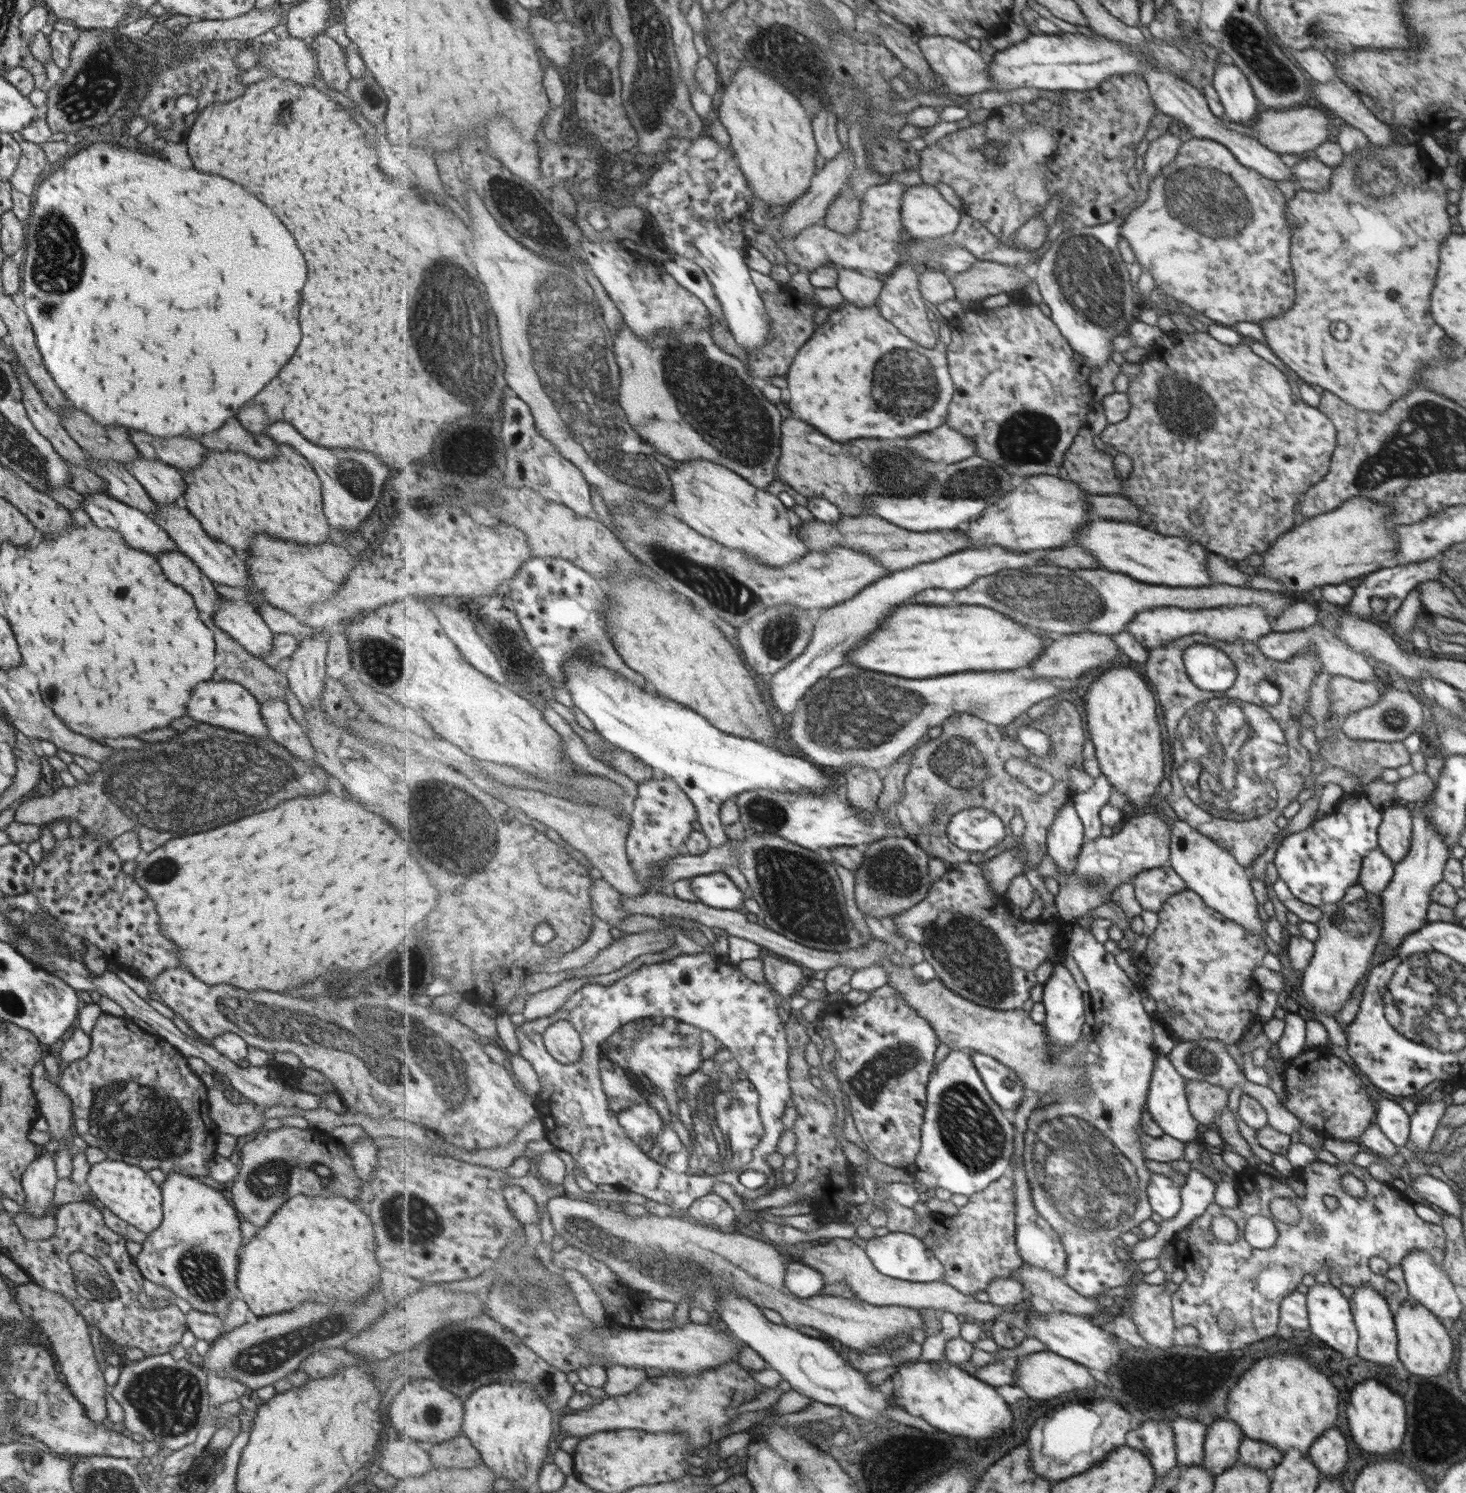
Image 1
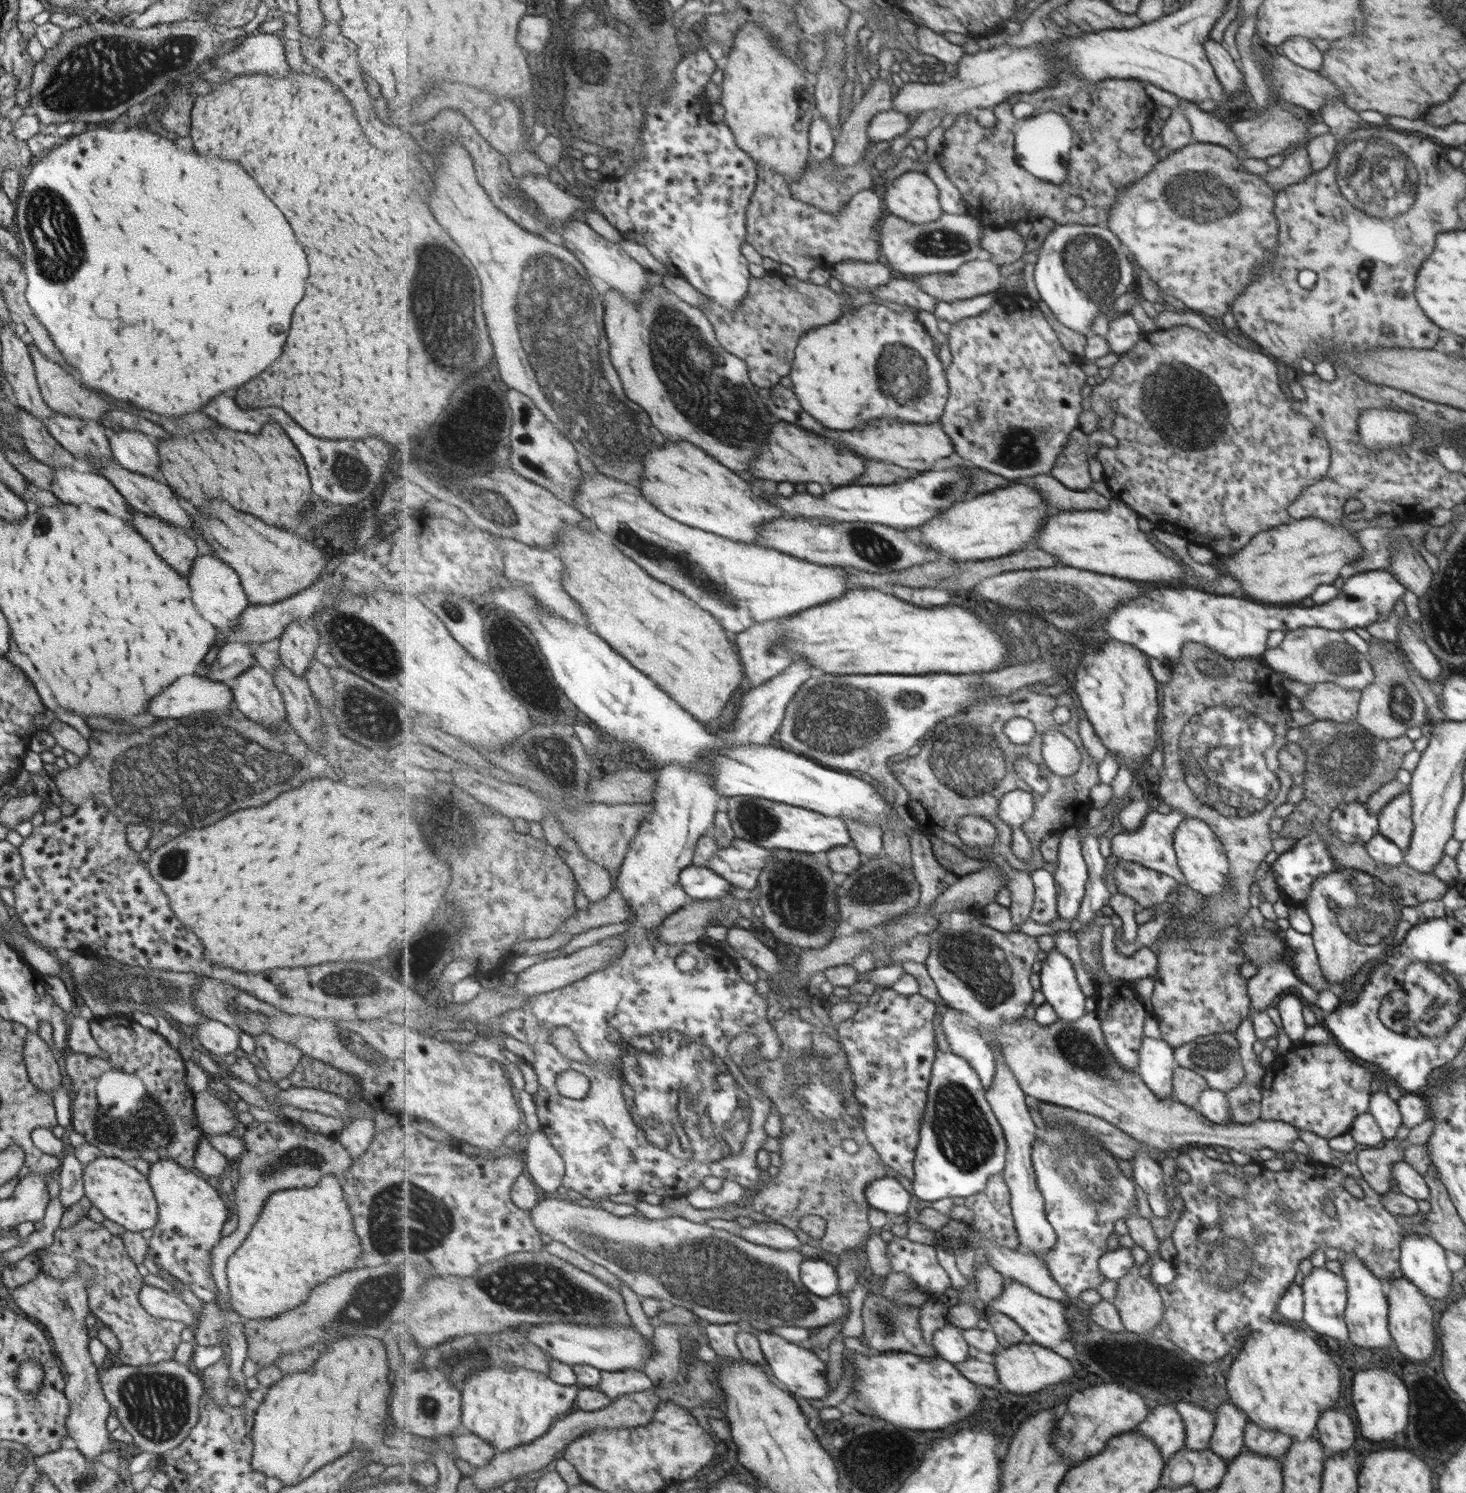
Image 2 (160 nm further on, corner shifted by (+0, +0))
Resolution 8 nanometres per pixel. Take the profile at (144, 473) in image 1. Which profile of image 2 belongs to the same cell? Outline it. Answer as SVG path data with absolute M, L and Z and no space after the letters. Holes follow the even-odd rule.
M131 429L105 430L112 456L121 468L161 480L158 456L151 439Z

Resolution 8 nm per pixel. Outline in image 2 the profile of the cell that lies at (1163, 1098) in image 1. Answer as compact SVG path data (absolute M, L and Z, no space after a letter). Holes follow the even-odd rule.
M1145 1036L1145 1050L1141 1050L1141 1066L1135 1073L1158 1099L1171 1099L1172 1070L1176 1067L1173 1048L1163 1039Z

